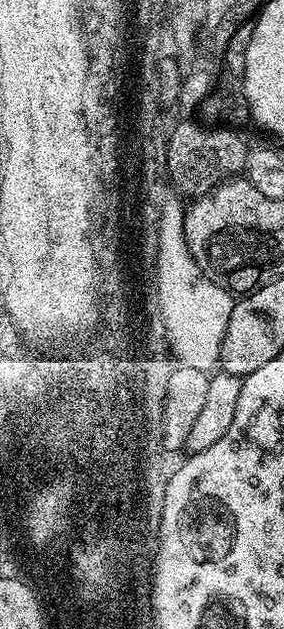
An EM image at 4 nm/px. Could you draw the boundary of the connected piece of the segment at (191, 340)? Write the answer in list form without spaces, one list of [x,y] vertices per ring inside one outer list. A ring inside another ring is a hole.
[[[177,202],[161,206],[158,220],[156,276],[161,279],[161,302],[164,306],[166,341],[170,354],[180,365],[212,371],[220,363],[220,348],[231,318],[234,295],[212,282],[202,272],[185,243],[184,205]]]

